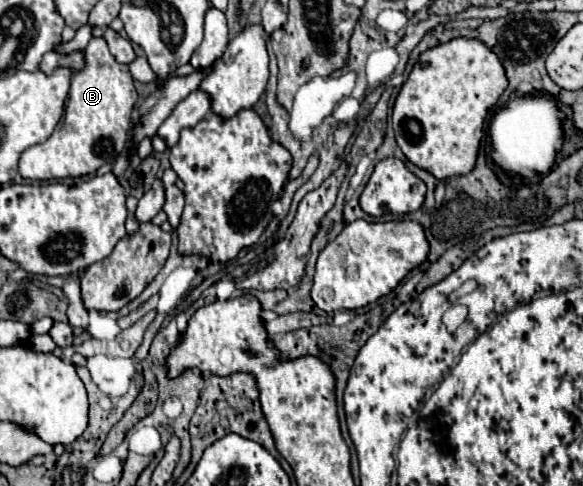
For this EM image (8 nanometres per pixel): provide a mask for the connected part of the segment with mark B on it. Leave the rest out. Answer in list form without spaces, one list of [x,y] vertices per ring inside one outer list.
[[[93,38],[85,48],[85,68],[71,78],[65,116],[51,138],[21,154],[19,174],[25,180],[59,180],[95,174],[103,164],[113,164],[125,148],[131,112],[137,100],[133,78],[125,64],[119,64],[103,38]]]

